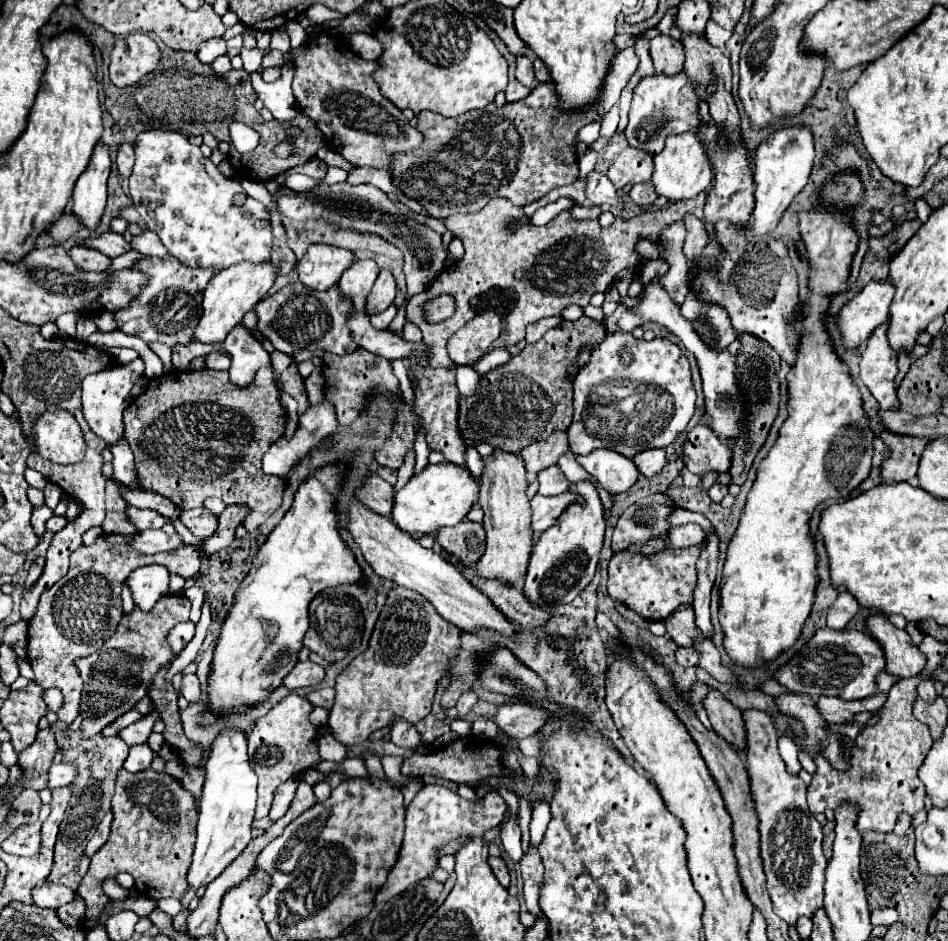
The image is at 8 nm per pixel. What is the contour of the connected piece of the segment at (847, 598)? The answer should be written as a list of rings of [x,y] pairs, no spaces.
[[[842,590],[838,594],[838,598],[834,600],[834,604],[830,606],[830,610],[828,610],[828,628],[832,628],[832,630],[844,630],[846,624],[858,612],[858,608],[860,608],[858,600],[848,590]]]

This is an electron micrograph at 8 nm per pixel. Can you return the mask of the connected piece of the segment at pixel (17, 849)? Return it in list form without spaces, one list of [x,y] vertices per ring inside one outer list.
[[[46,804],[46,811],[40,812],[40,818],[36,824],[20,826],[2,846],[4,852],[20,854],[20,856],[34,856],[40,848],[40,824],[46,820],[51,812],[50,805]]]

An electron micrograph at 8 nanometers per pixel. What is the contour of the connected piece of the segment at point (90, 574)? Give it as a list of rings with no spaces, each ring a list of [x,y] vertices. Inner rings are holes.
[[[102,534],[102,536],[96,538],[94,544],[74,550],[70,554],[68,574],[62,580],[58,580],[52,588],[48,588],[48,592],[44,592],[44,596],[40,596],[38,612],[28,622],[28,646],[26,646],[26,652],[28,652],[28,662],[30,662],[32,670],[34,670],[34,682],[38,686],[42,686],[44,690],[46,688],[62,690],[64,703],[57,712],[58,719],[62,722],[72,724],[78,716],[78,708],[80,708],[84,682],[82,682],[74,662],[80,656],[90,656],[92,652],[96,652],[104,644],[104,640],[114,634],[114,630],[116,630],[116,626],[118,626],[118,622],[122,618],[120,590],[122,590],[122,582],[128,578],[128,574],[132,570],[140,568],[140,566],[146,566],[146,564],[166,566],[170,570],[170,574],[178,574],[182,578],[192,578],[200,570],[200,556],[192,546],[178,548],[176,552],[162,552],[162,554],[146,556],[146,554],[132,548],[132,538],[134,538],[134,534]]]

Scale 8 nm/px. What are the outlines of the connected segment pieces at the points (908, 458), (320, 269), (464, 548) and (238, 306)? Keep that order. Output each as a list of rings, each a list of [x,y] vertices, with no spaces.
[[[882,430],[880,438],[892,450],[890,458],[882,464],[882,478],[884,482],[904,482],[916,476],[920,456],[930,442],[930,438],[918,436],[902,436],[890,430]]]
[[[314,244],[296,264],[298,278],[312,290],[328,290],[338,284],[342,272],[348,270],[354,260],[356,256],[352,250],[330,244]]]
[[[462,520],[454,528],[442,528],[436,536],[436,542],[444,548],[444,552],[452,554],[466,568],[474,566],[486,548],[486,534],[482,524]]]
[[[238,262],[238,264],[232,264],[230,268],[224,268],[222,272],[216,272],[204,290],[204,312],[194,332],[196,340],[204,344],[224,340],[224,336],[236,324],[242,322],[242,316],[250,312],[266,296],[266,292],[272,288],[276,280],[276,274],[278,274],[278,268],[272,262],[262,262],[262,264]]]

